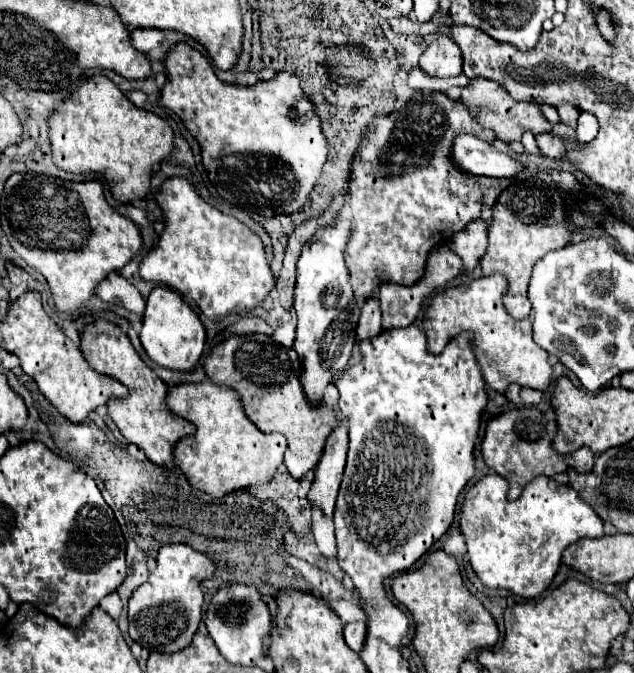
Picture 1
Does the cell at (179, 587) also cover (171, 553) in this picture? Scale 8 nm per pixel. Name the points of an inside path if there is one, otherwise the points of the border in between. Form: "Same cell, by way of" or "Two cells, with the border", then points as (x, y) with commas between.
Same cell, by way of (172, 581), (163, 557)

